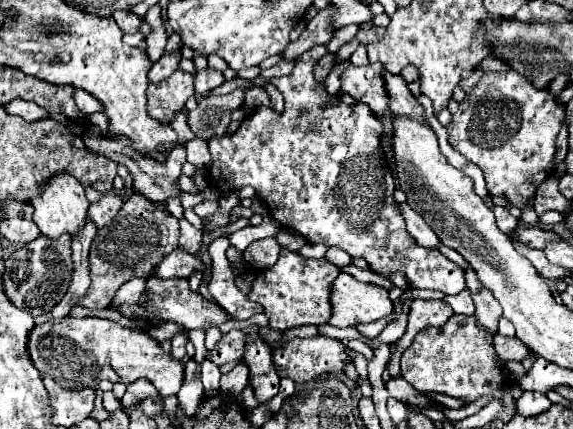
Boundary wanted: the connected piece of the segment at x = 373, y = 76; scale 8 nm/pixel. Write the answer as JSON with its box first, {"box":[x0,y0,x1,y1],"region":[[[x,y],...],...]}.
{"box":[342,63,390,115],"region":[[[368,63],[364,67],[352,65],[342,73],[342,91],[352,95],[356,101],[366,103],[376,115],[384,115],[390,101],[384,71],[384,65],[378,63]]]}

